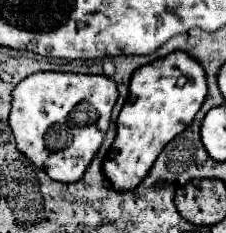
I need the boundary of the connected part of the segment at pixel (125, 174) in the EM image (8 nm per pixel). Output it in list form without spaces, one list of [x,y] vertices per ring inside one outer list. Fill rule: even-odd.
[[[173,52],[171,56],[141,66],[131,78],[129,98],[117,118],[117,136],[103,160],[103,174],[111,188],[117,192],[137,188],[163,146],[191,124],[205,96],[207,82],[203,68],[181,52]]]

